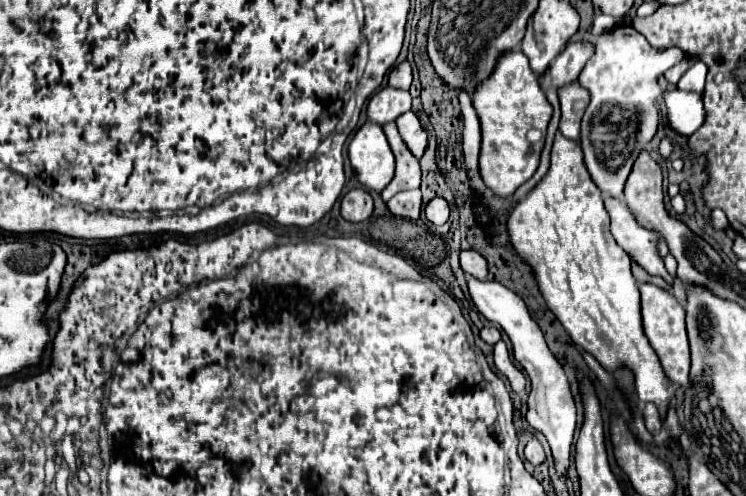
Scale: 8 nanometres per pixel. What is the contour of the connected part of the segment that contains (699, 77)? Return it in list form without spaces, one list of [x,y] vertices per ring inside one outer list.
[[[695,62],[679,80],[679,88],[681,90],[689,90],[689,92],[701,92],[703,84],[705,84],[705,76],[707,76],[707,66],[703,62]]]

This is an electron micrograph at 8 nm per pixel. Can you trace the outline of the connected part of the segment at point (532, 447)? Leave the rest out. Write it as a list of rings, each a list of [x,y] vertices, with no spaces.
[[[531,438],[525,446],[525,458],[533,464],[533,466],[539,466],[543,460],[545,460],[545,452],[543,452],[543,446],[537,438]]]

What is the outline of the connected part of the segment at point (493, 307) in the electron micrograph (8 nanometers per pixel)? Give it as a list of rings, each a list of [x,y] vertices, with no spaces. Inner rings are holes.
[[[469,278],[467,280],[469,286],[469,294],[473,304],[477,306],[477,310],[493,324],[499,324],[511,344],[513,344],[513,352],[515,352],[515,360],[525,368],[525,372],[531,378],[531,392],[529,392],[529,400],[527,400],[527,422],[541,430],[551,446],[553,452],[553,460],[555,466],[561,468],[559,476],[565,478],[567,470],[569,470],[569,452],[571,452],[571,444],[573,444],[573,432],[575,432],[575,420],[577,420],[577,408],[575,408],[575,400],[573,394],[569,390],[569,382],[565,376],[565,370],[561,368],[561,364],[557,362],[557,358],[551,354],[541,328],[537,326],[537,322],[529,316],[525,302],[511,290],[507,290],[503,284],[499,282],[491,282],[491,280],[477,280],[477,278]]]

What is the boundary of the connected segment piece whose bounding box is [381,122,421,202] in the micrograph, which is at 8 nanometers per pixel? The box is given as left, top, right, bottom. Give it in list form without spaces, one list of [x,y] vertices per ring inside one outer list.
[[[389,122],[383,126],[383,132],[389,140],[389,146],[395,154],[397,160],[397,168],[395,168],[395,176],[389,182],[389,186],[381,192],[381,200],[387,202],[393,194],[401,192],[401,190],[409,190],[409,188],[419,188],[421,184],[421,168],[419,168],[419,160],[415,156],[411,156],[411,152],[407,150],[407,146],[403,144],[399,132],[397,132],[397,124]]]

